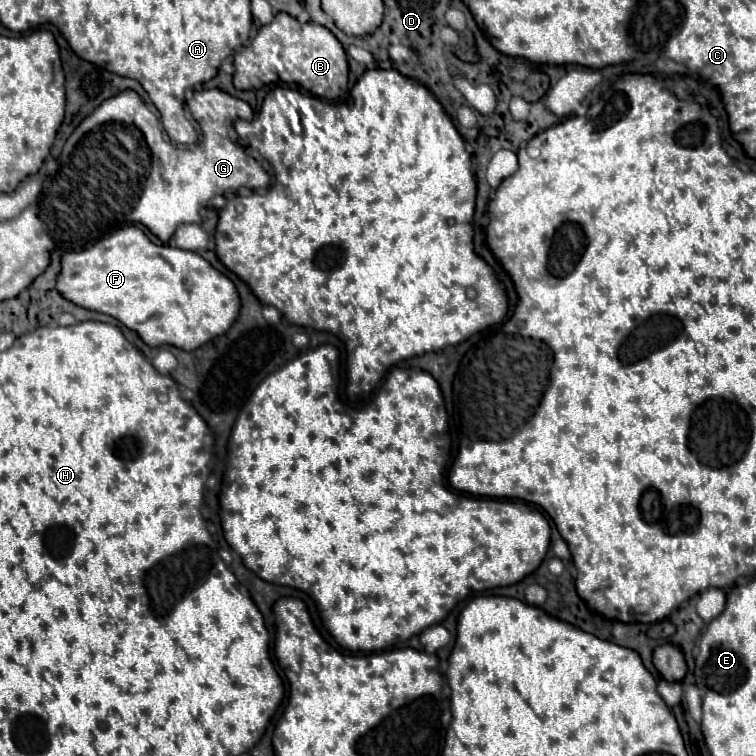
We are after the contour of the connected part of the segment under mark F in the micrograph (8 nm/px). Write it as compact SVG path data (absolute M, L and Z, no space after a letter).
M127 225L111 233L109 237L103 237L89 249L63 253L55 287L67 301L83 309L115 317L151 347L173 345L177 349L193 351L209 339L223 335L239 315L239 295L229 277L213 269L201 255L193 251L153 245L147 235L133 225Z

